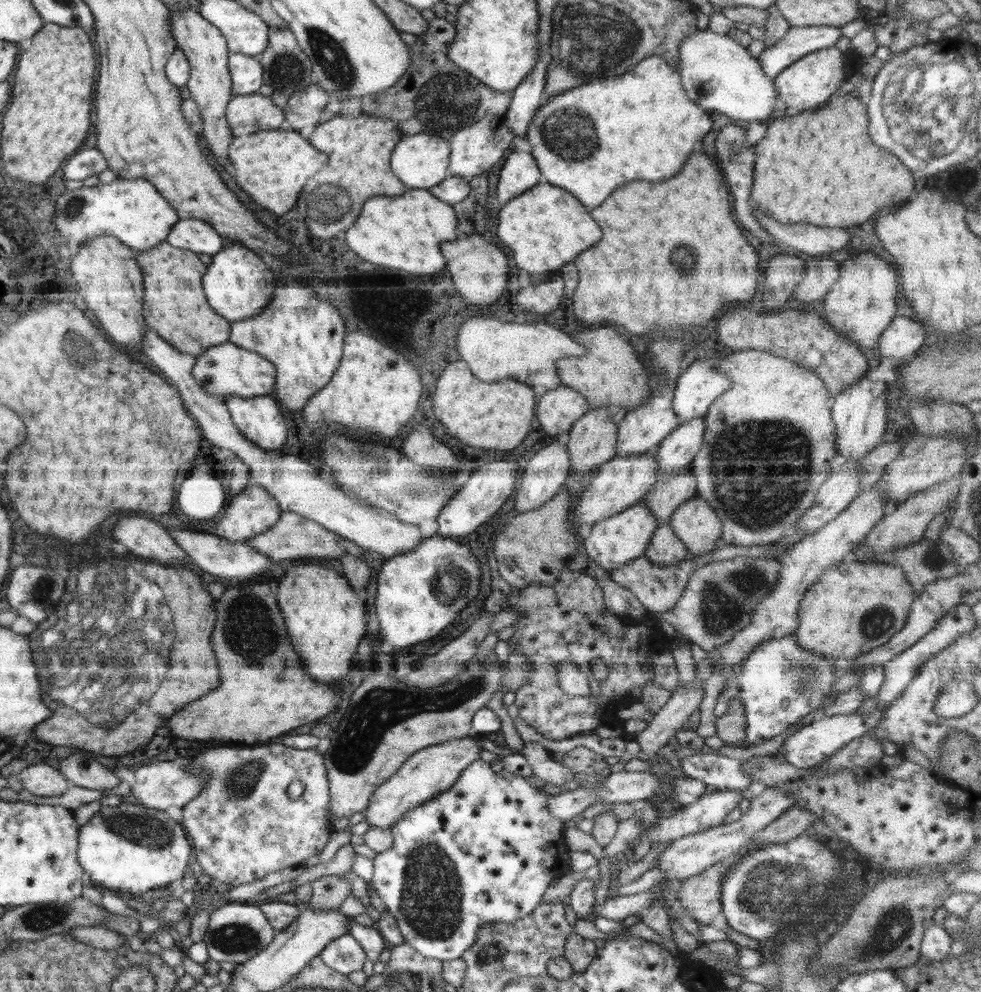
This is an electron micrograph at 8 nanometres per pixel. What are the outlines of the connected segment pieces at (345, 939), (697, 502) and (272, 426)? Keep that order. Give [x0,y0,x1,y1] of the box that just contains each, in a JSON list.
[[318,934,367,975],[668,496,724,556],[224,395,287,453]]

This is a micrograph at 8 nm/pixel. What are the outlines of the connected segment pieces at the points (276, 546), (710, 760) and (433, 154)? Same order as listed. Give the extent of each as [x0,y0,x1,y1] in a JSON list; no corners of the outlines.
[[246,511,346,558],[682,750,756,790],[392,134,450,189]]

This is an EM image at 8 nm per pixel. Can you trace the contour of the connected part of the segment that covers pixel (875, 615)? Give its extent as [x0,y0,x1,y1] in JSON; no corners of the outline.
[796,561,914,658]

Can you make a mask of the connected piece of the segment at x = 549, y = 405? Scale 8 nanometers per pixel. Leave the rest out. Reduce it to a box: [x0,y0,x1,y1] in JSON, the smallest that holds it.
[535,384,590,437]

